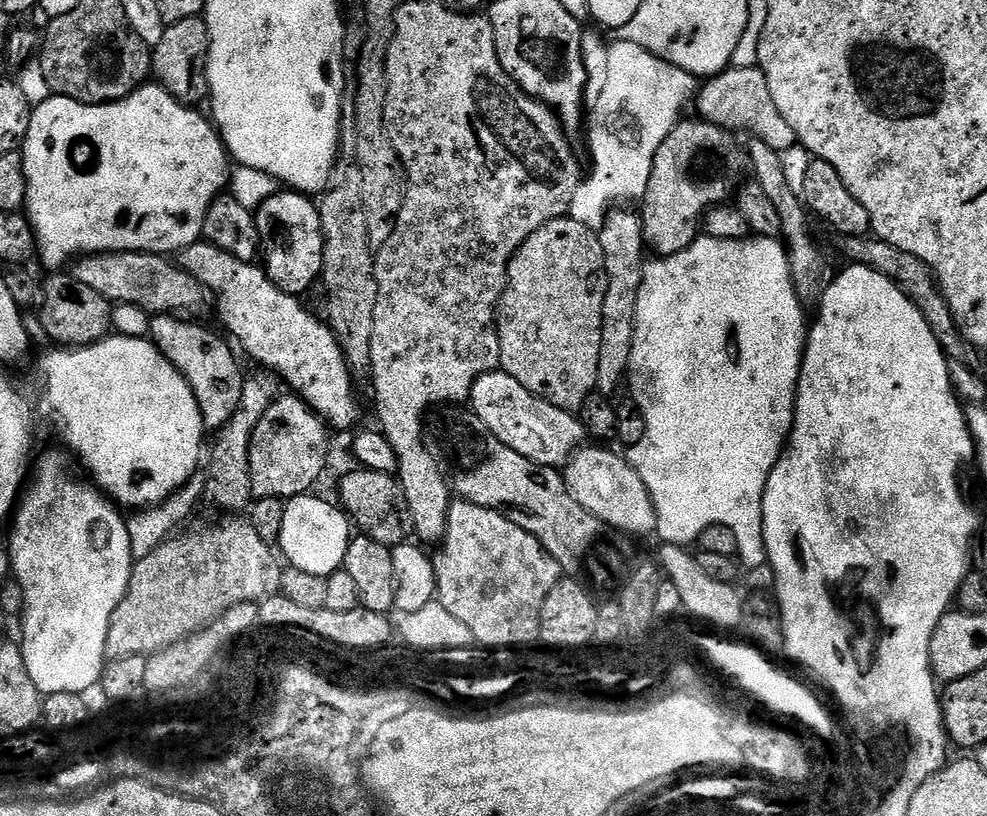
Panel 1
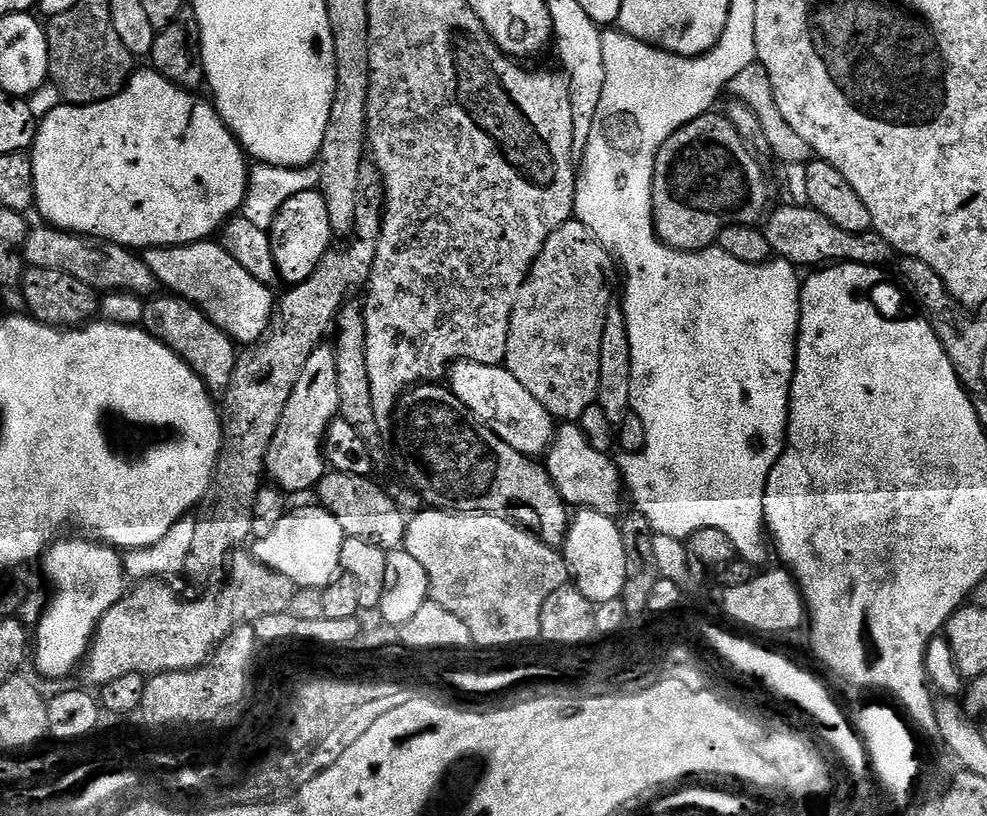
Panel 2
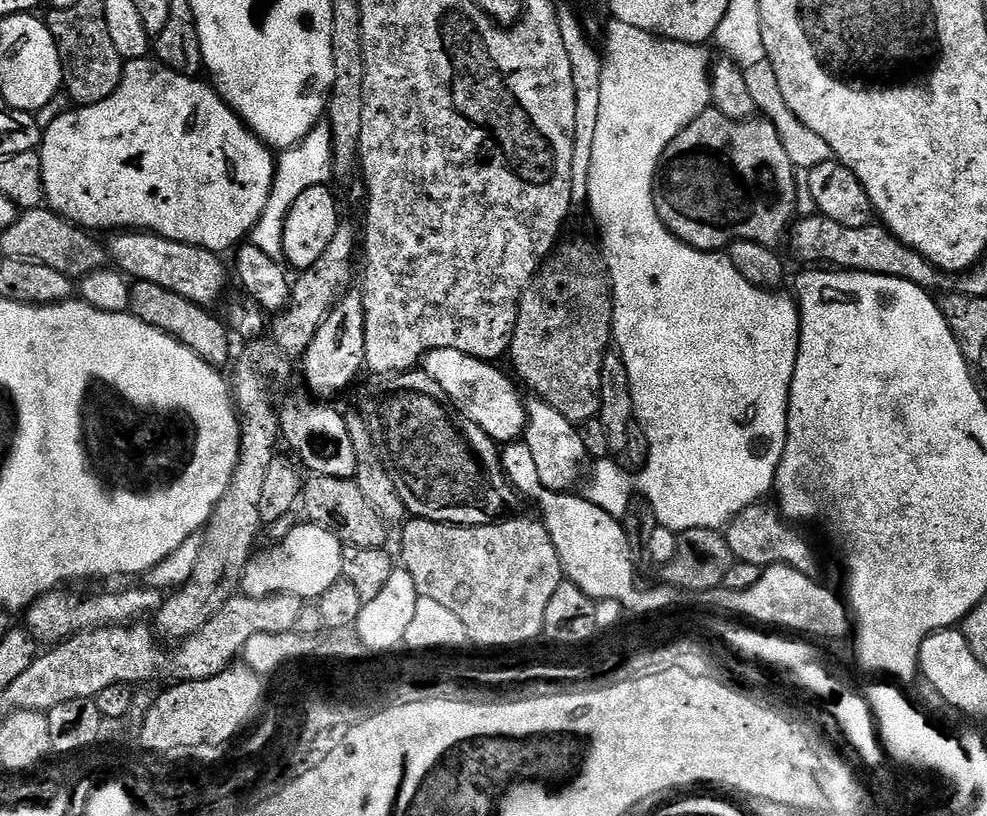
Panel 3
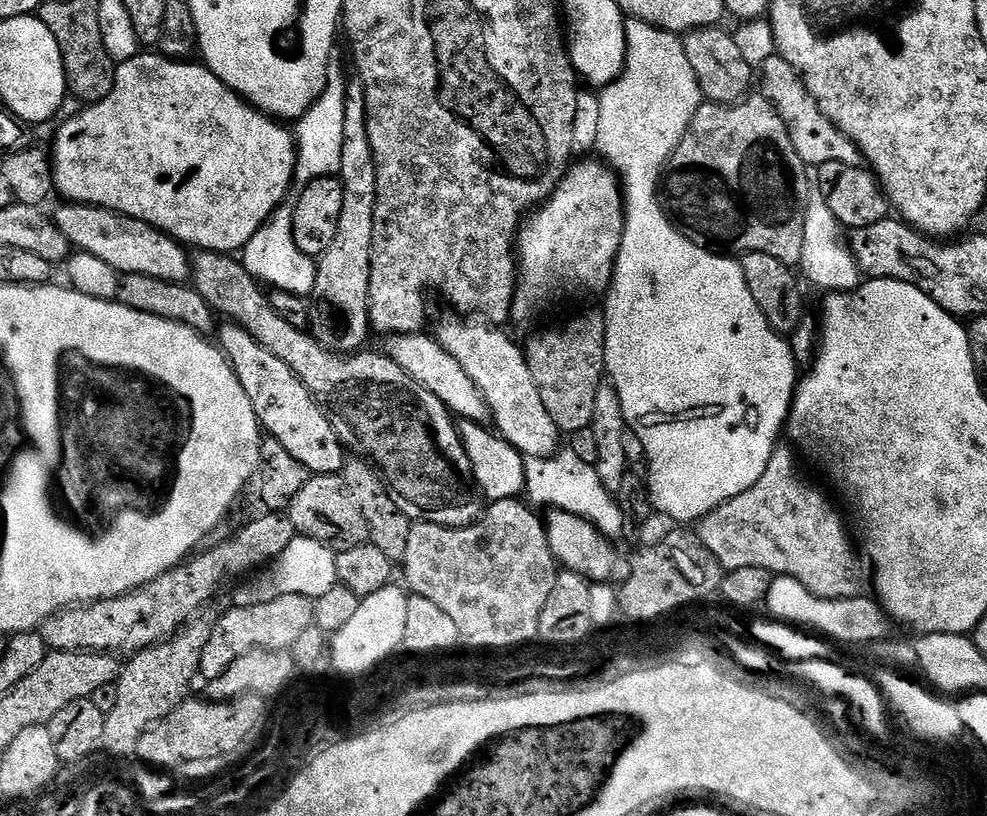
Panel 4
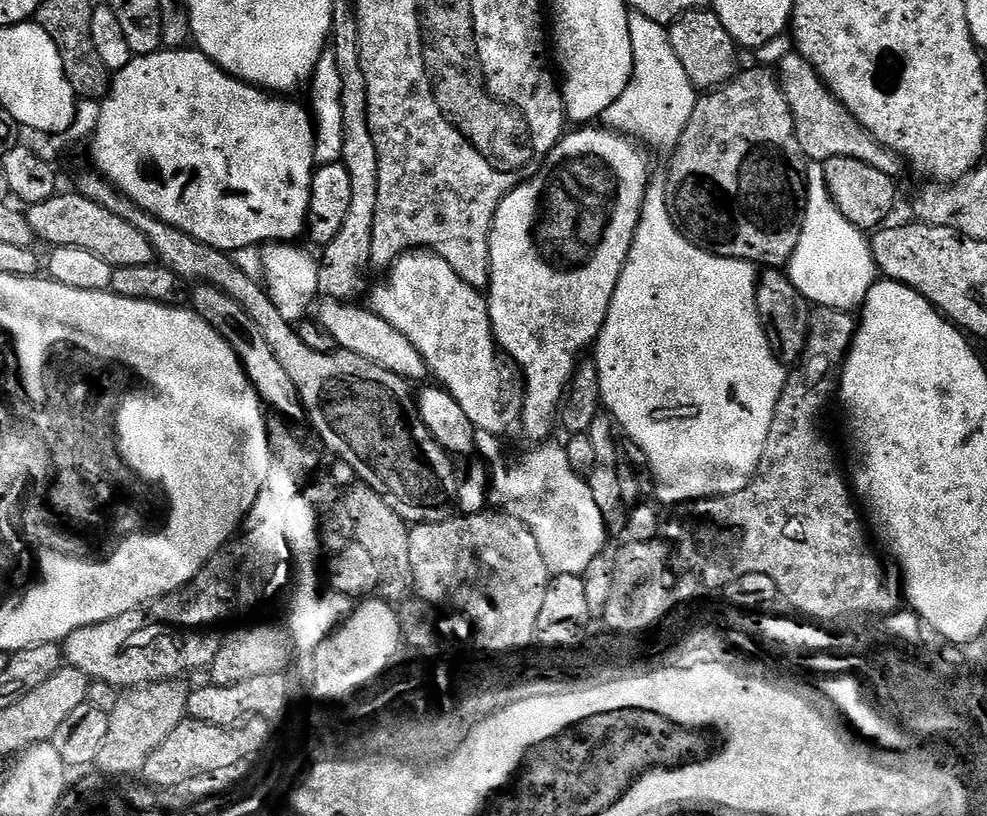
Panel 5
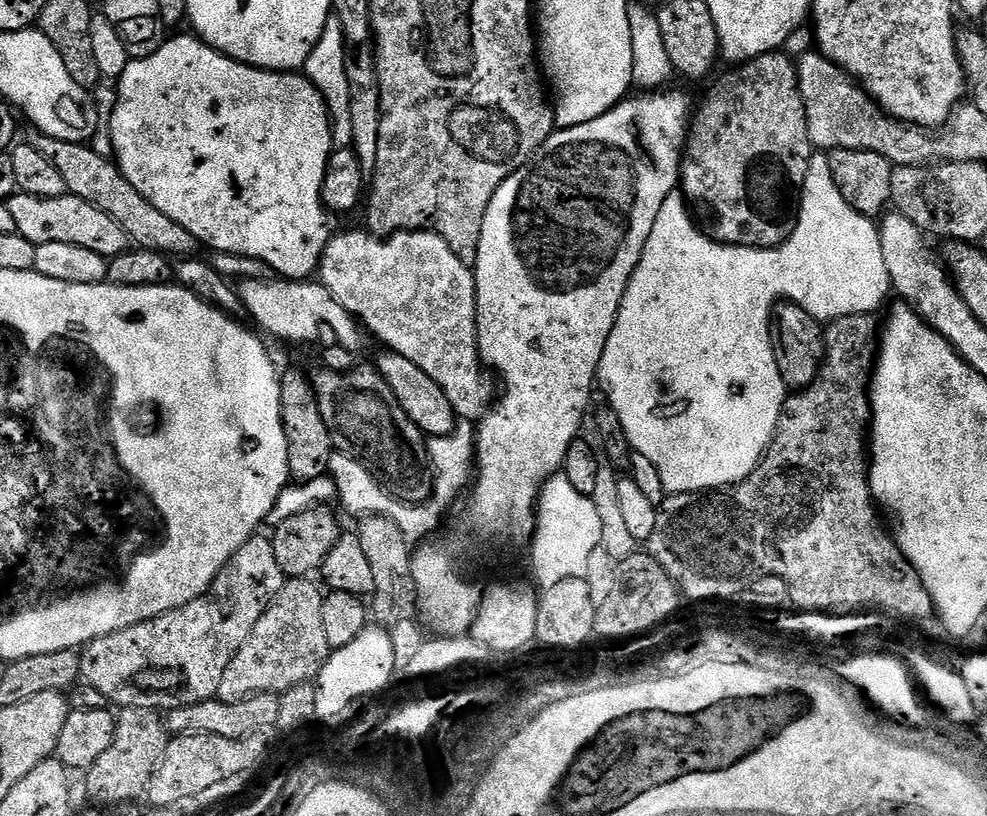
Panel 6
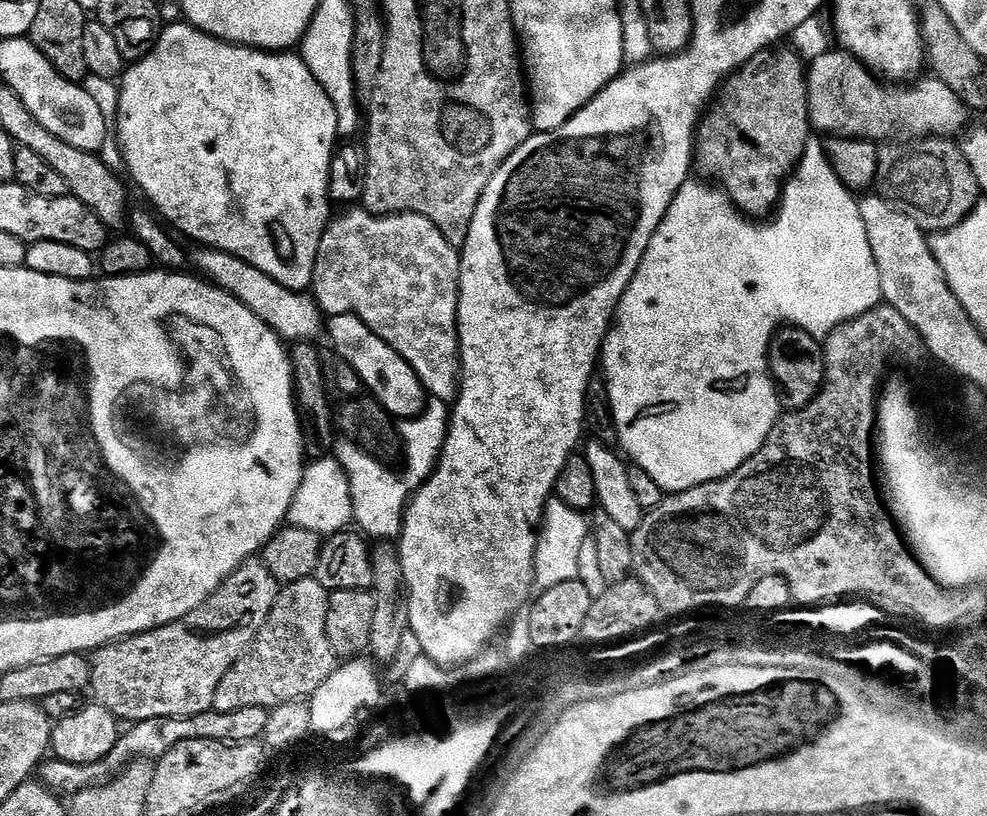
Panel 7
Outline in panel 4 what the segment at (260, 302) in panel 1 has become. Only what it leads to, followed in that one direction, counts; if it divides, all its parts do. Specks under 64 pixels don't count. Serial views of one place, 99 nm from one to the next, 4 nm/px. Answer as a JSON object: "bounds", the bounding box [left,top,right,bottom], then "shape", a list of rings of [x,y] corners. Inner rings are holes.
{"bounds":[54,202,189,284],"shape":[[[64,202],[61,205],[61,208],[54,212],[54,219],[58,230],[66,234],[73,249],[94,254],[94,258],[102,258],[102,262],[114,266],[114,270],[121,276],[146,274],[150,278],[158,278],[171,284],[182,284],[189,279],[189,253],[185,245],[173,236],[167,236],[138,218],[123,216],[120,212],[111,212],[93,204]]]}

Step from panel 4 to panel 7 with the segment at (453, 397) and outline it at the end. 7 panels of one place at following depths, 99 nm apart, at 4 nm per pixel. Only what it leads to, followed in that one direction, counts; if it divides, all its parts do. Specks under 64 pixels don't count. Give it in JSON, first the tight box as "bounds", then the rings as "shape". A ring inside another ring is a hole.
{"bounds":[191,246,322,342],"shape":[[[200,246],[191,253],[191,263],[197,266],[196,269],[202,273],[215,287],[229,292],[238,302],[242,302],[252,311],[255,316],[262,318],[264,322],[285,342],[299,342],[301,340],[312,340],[316,335],[321,335],[322,309],[311,295],[295,292],[270,278],[262,270],[250,266],[242,258],[238,258],[229,252],[223,252],[217,248]],[[205,272],[205,273],[204,273]]]}

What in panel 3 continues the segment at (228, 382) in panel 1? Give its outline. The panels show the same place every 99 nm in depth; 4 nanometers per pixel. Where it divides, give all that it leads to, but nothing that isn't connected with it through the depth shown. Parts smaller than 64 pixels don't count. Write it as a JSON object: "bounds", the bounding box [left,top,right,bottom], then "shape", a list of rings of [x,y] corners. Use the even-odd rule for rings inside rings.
{"bounds":[128,281,233,370],"shape":[[[135,281],[130,290],[128,312],[146,322],[146,326],[154,326],[168,336],[173,336],[175,340],[182,342],[182,346],[194,350],[194,354],[198,354],[202,362],[217,370],[223,369],[223,364],[232,356],[233,337],[225,321],[221,317],[219,320],[205,305],[190,302],[190,298],[182,298],[182,294],[174,294],[174,290],[154,286],[154,282]]]}

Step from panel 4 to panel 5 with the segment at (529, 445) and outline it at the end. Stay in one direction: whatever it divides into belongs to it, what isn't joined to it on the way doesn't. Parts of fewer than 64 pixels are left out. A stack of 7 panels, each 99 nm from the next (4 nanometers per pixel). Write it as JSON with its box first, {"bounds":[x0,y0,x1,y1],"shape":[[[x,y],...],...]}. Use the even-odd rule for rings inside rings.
{"bounds":[370,250,512,437],"shape":[[[413,250],[405,252],[387,269],[384,281],[372,292],[370,307],[377,312],[394,330],[406,334],[422,358],[428,364],[428,371],[437,376],[439,387],[445,388],[462,410],[466,410],[466,418],[474,427],[482,431],[490,431],[498,437],[512,424],[512,416],[504,409],[504,396],[500,393],[500,364],[496,361],[498,345],[492,335],[492,323],[488,313],[488,302],[485,293],[478,288],[471,288],[454,270],[450,270],[450,262],[446,262],[437,252]]]}

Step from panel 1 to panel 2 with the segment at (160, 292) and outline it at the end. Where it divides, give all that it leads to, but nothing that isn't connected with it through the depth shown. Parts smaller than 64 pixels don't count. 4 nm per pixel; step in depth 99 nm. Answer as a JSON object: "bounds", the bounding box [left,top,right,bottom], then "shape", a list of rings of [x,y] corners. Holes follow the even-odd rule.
{"bounds":[22,227,158,297],"shape":[[[33,227],[22,245],[22,259],[29,268],[62,270],[78,282],[86,282],[93,292],[133,292],[136,296],[151,297],[158,285],[154,274],[133,249],[123,248],[109,240],[97,240],[95,236],[79,236],[76,232],[63,232],[61,228]]]}

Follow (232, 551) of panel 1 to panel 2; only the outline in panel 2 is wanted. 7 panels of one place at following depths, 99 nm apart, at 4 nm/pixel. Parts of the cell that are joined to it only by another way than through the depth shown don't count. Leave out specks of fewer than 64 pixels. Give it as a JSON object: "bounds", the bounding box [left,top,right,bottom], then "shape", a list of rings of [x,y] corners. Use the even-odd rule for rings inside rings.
{"bounds":[82,550,298,686],"shape":[[[240,550],[231,557],[228,585],[217,594],[216,600],[168,600],[168,588],[163,579],[149,579],[135,585],[98,622],[96,635],[88,646],[88,655],[82,664],[82,673],[93,686],[114,682],[125,674],[142,674],[151,678],[168,671],[190,671],[201,667],[212,659],[220,643],[236,627],[243,624],[255,625],[258,618],[266,614],[282,614],[289,611],[298,585],[280,572],[260,564],[255,556]]]}

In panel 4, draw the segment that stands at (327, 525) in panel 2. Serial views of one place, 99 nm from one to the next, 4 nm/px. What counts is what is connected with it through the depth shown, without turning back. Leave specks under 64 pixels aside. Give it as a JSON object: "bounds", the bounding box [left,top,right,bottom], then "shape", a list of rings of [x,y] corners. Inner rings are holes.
{"bounds":[231,534,336,608],"shape":[[[299,534],[278,554],[271,565],[259,573],[260,580],[253,582],[249,588],[240,588],[232,596],[231,603],[237,608],[257,608],[260,604],[271,602],[277,596],[302,595],[315,598],[321,592],[330,590],[336,579],[336,552],[327,544],[314,538],[306,538]]]}

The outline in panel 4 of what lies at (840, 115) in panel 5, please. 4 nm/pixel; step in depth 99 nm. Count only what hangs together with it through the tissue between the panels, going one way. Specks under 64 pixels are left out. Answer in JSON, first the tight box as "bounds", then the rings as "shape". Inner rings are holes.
{"bounds":[758,54,865,166],"shape":[[[779,54],[766,58],[758,72],[758,84],[764,87],[761,88],[762,94],[786,122],[790,138],[804,164],[819,166],[826,162],[842,162],[846,166],[861,166],[865,163],[859,146],[834,121],[826,118],[826,114],[822,114],[818,102],[804,84],[804,77],[786,62],[786,58]]]}

